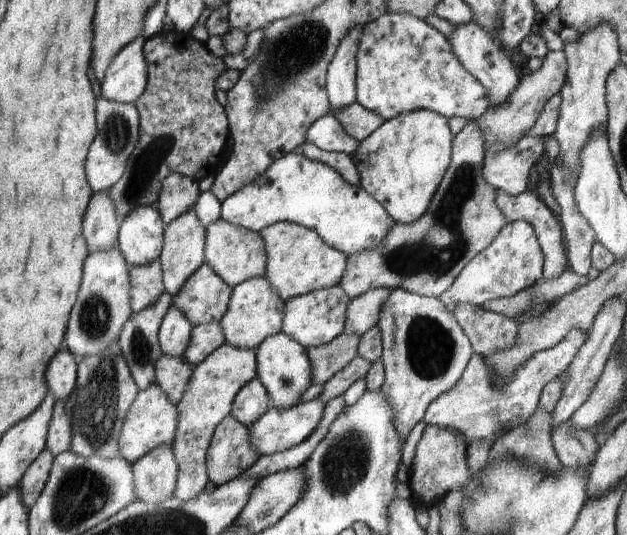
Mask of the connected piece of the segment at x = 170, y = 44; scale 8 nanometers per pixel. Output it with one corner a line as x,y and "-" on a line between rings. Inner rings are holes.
175,30
162,31
148,38
143,45
143,52
148,81
145,92
133,103
139,113
139,140
128,157
122,177
109,189
120,219
125,219
138,206
155,205
162,181
169,173
181,173
195,182
200,182
208,175
214,176
224,162
222,155
229,130
225,109
215,96
215,81
228,69
219,57
210,53
204,44
196,41
189,33

